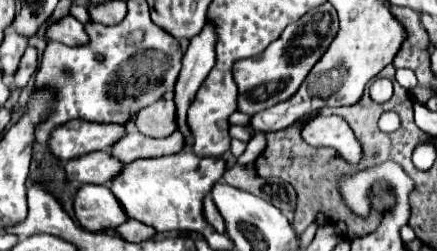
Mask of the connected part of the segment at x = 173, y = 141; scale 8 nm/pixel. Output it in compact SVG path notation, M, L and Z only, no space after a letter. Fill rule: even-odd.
M134 128L112 146L112 156L128 164L140 158L158 158L168 154L178 154L184 148L186 148L184 134L180 134L178 130L168 138L148 138Z

